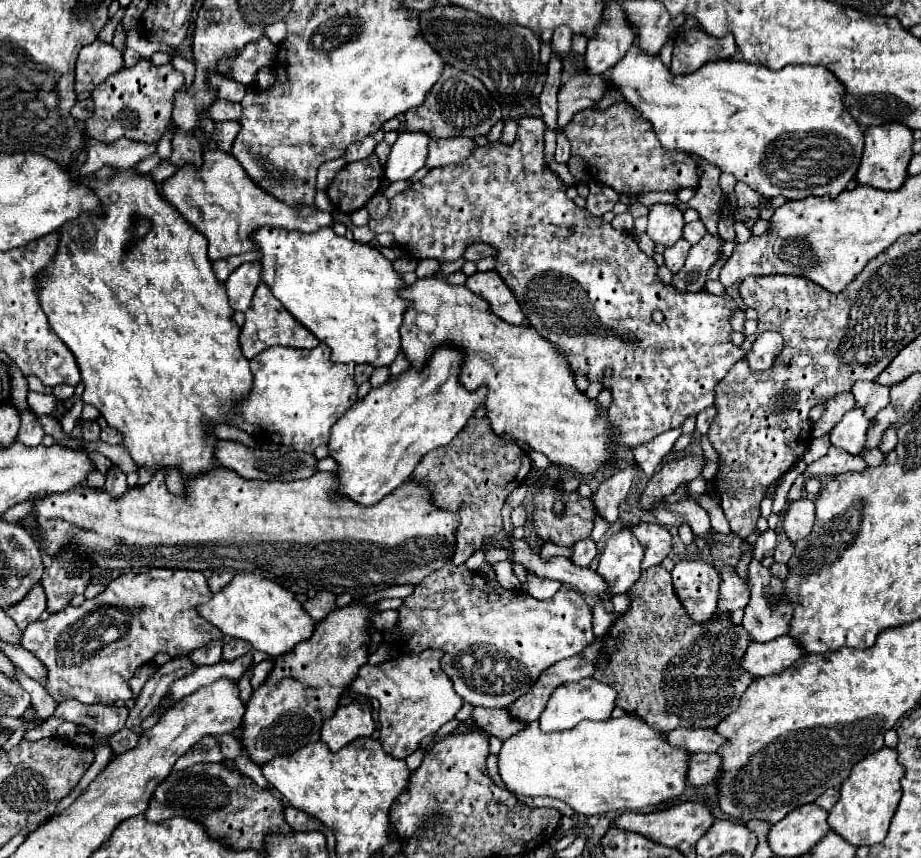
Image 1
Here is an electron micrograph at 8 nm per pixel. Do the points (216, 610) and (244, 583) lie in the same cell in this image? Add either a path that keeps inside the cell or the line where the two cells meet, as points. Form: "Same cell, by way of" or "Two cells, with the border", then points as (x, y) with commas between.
Same cell, by way of (227, 609)

